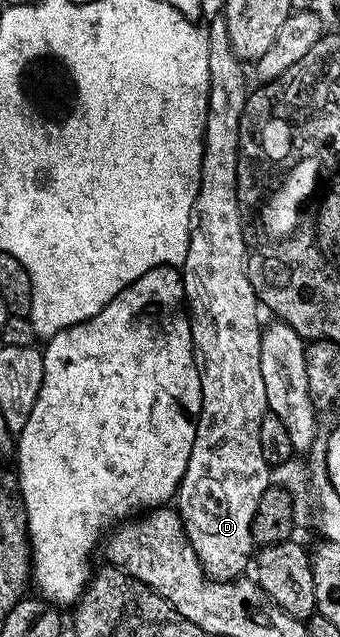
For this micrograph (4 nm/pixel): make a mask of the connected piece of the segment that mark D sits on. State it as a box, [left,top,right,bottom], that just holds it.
[176,16,272,580]

